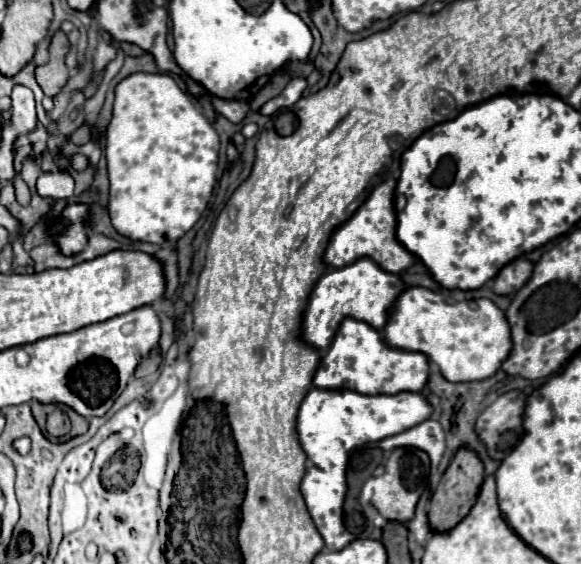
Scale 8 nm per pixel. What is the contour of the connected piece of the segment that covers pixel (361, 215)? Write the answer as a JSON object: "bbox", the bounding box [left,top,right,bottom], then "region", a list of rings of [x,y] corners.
{"bbox":[325,179,415,273],"region":[[[387,179],[385,183],[381,183],[369,195],[369,199],[355,211],[355,215],[333,233],[329,247],[325,251],[327,265],[345,267],[345,265],[355,263],[361,257],[373,259],[379,267],[383,267],[389,273],[401,273],[413,265],[415,255],[411,251],[407,251],[401,243],[397,243],[397,235],[395,235],[395,231],[397,231],[397,215],[393,209],[395,185],[397,185],[395,179]]]}

